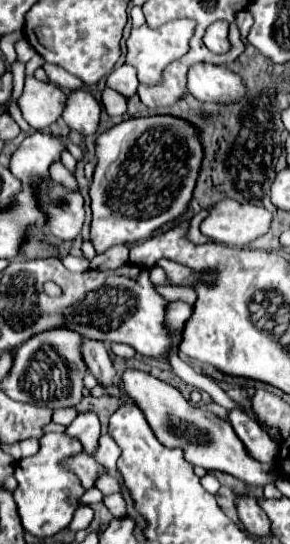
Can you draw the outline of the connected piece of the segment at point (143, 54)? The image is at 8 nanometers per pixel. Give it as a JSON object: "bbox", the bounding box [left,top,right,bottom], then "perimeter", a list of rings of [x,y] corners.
{"bbox":[127,19,195,85],"perimeter":[[[177,19],[171,23],[165,23],[163,27],[151,29],[147,25],[141,25],[131,31],[131,37],[127,39],[127,63],[137,69],[139,83],[155,85],[161,79],[161,71],[175,61],[179,55],[187,51],[189,39],[195,33],[195,21],[193,19]]]}

